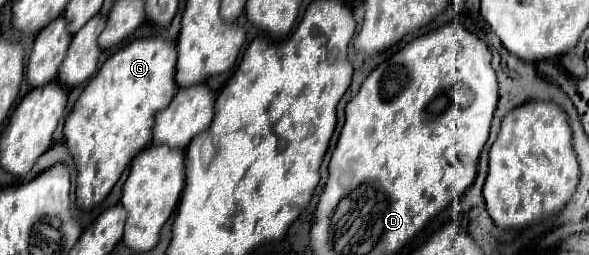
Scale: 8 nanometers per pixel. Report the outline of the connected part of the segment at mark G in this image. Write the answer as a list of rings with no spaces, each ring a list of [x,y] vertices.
[[[144,37],[128,43],[120,51],[116,51],[112,57],[106,59],[106,63],[100,67],[96,77],[86,85],[78,101],[74,103],[72,111],[66,117],[64,123],[64,143],[76,163],[76,205],[78,209],[88,209],[106,199],[110,189],[120,179],[122,171],[128,167],[128,163],[150,145],[152,141],[152,121],[154,115],[162,109],[166,109],[172,101],[172,97],[178,91],[178,85],[174,81],[176,73],[176,43],[158,39],[158,37]]]

